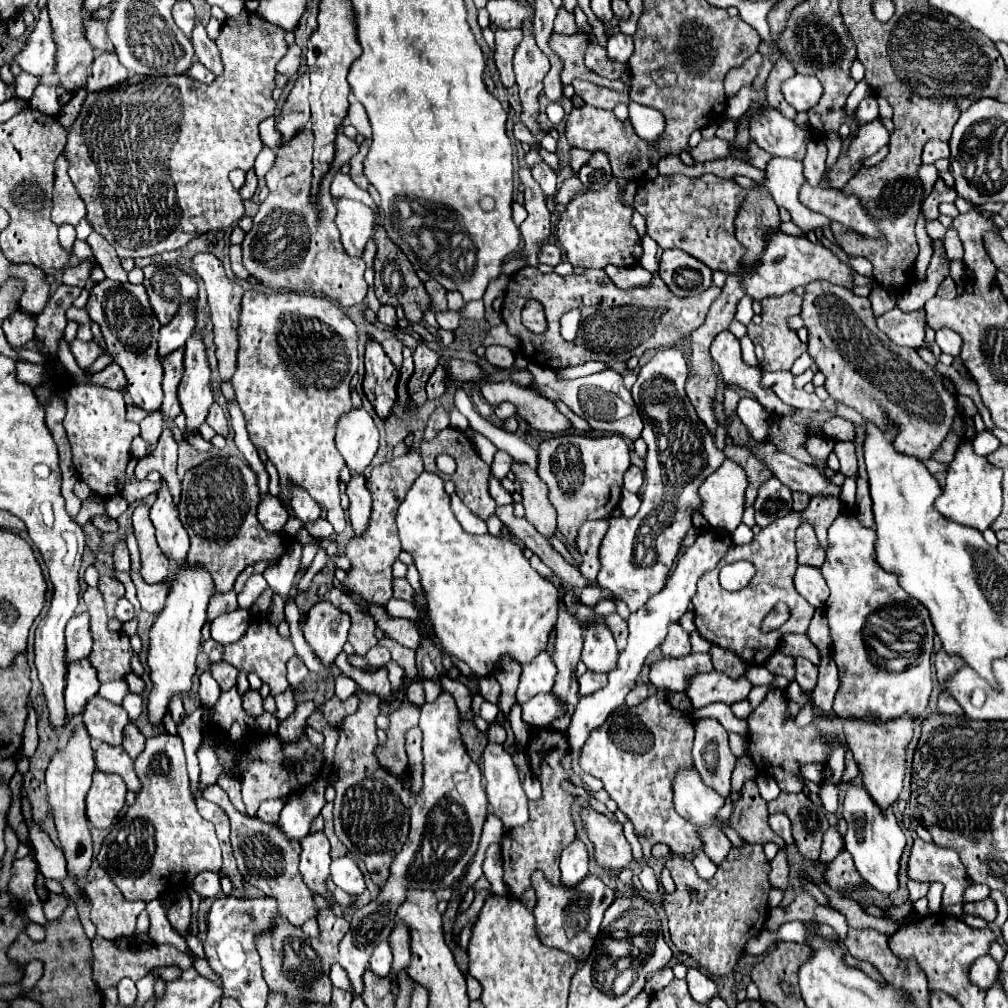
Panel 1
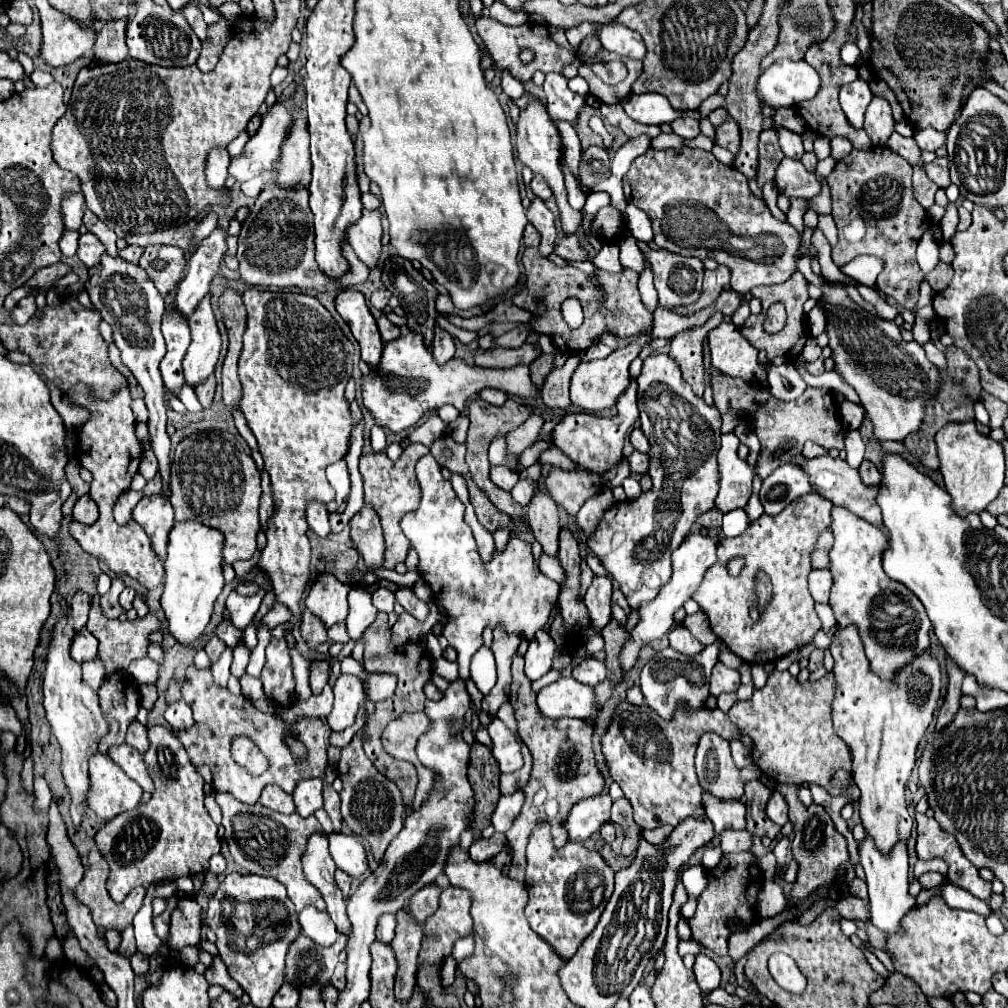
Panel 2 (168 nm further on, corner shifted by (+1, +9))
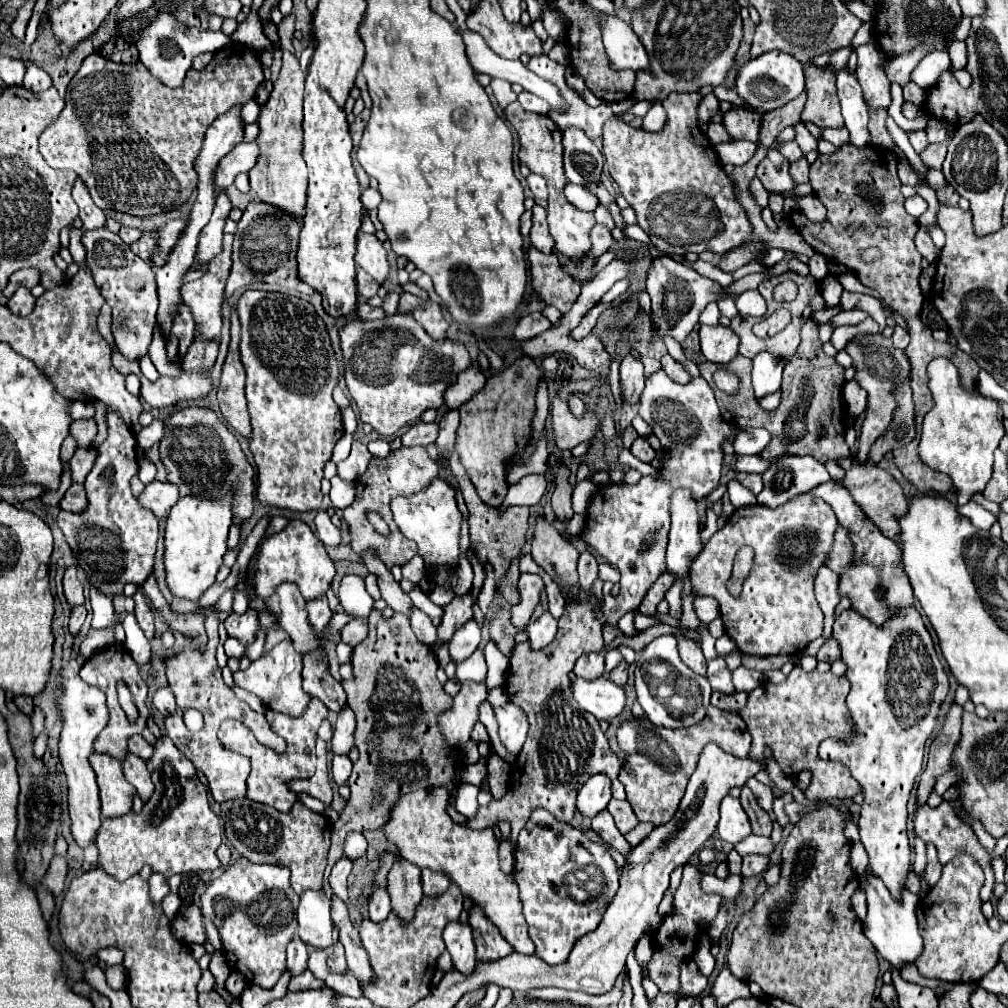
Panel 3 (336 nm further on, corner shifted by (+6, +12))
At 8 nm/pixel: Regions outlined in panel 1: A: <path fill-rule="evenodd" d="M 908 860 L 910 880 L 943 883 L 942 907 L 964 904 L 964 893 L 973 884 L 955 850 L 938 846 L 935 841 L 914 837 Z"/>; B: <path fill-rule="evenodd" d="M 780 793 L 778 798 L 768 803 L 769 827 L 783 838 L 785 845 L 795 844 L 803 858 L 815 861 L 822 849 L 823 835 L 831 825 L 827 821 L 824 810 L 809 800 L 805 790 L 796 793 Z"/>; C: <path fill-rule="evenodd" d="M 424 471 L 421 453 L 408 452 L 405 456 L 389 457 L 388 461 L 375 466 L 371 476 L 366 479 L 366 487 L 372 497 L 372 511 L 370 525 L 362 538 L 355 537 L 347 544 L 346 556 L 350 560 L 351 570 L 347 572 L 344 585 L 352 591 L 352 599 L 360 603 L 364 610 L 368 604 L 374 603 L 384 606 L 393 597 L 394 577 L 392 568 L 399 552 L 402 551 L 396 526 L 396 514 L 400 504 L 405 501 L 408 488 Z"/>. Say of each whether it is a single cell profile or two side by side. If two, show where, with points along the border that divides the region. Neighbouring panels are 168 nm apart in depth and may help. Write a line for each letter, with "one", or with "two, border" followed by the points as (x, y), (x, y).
A: one
B: two, border (769, 815), (782, 811), (788, 817), (794, 843)
C: one

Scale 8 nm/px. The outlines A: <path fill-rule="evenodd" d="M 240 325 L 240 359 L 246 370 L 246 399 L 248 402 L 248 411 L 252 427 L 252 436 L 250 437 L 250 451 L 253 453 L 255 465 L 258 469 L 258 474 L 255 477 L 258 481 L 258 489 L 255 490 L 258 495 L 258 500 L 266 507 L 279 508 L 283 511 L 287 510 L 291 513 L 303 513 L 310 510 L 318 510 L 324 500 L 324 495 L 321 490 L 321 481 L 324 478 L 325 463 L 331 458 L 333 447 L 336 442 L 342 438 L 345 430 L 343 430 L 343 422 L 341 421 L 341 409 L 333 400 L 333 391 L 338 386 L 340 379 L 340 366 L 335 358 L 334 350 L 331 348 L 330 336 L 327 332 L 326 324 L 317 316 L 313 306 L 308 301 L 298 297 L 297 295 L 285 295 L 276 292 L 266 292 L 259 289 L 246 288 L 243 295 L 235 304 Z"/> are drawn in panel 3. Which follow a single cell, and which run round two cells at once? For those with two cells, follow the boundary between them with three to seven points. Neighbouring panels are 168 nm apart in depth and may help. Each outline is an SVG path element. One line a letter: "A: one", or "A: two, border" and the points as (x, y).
A: one

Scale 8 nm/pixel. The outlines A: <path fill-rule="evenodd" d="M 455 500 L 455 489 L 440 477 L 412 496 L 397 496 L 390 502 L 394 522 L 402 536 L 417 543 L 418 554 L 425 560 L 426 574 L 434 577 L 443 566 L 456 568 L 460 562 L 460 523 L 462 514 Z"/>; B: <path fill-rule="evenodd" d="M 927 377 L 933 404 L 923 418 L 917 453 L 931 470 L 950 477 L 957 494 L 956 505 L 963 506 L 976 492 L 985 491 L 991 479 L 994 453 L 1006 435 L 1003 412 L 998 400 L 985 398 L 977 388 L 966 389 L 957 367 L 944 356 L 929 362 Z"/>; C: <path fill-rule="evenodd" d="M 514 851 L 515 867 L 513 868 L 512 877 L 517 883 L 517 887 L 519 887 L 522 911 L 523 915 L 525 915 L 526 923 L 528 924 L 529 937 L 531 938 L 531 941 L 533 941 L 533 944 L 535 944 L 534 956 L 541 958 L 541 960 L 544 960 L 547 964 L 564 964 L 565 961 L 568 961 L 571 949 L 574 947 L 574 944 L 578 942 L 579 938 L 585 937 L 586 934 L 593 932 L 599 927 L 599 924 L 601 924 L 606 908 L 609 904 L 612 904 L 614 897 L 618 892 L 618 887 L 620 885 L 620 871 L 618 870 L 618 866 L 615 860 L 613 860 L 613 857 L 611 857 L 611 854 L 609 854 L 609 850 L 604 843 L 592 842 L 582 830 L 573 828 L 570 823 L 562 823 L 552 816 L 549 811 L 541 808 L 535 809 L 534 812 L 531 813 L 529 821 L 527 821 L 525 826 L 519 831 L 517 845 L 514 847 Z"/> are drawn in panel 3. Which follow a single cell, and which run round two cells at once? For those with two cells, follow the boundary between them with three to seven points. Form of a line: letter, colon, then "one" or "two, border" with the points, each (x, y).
A: one
B: one
C: one

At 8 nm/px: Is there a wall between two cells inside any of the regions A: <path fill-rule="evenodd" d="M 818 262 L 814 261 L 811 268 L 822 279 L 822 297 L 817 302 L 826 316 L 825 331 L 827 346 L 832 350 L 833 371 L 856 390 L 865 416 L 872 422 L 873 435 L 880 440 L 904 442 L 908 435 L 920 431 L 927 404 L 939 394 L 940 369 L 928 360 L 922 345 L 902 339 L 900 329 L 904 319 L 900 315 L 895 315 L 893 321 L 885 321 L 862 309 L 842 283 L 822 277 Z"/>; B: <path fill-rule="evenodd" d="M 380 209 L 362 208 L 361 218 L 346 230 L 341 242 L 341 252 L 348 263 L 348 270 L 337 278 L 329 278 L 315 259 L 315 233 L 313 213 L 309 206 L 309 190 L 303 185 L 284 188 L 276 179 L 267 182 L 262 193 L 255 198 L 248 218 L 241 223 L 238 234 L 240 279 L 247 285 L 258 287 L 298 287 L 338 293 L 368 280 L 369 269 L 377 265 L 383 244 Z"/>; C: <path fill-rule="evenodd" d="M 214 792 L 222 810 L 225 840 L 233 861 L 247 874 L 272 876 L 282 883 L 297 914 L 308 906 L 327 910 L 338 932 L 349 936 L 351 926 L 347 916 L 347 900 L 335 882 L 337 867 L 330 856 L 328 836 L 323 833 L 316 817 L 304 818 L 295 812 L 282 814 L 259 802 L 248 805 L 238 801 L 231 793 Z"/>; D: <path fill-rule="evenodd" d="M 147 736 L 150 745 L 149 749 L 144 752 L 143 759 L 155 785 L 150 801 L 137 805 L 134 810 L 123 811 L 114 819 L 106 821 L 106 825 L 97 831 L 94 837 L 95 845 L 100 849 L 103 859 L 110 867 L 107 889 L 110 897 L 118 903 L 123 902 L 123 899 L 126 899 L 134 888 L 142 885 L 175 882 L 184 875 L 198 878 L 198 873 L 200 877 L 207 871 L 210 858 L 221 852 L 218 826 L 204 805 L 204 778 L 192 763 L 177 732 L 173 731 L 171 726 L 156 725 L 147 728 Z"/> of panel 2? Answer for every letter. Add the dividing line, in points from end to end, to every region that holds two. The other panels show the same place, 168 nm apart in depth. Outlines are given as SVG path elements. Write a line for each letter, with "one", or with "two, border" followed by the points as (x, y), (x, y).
A: one
B: two, border (346, 237), (353, 252), (369, 268)
C: two, border (322, 832), (315, 832), (306, 841), (300, 864), (304, 877), (321, 895), (327, 909)
D: one

